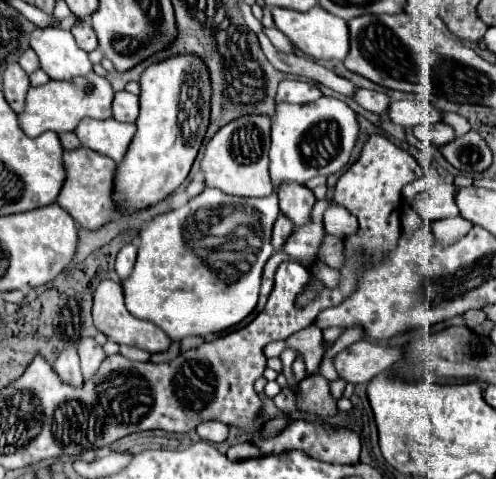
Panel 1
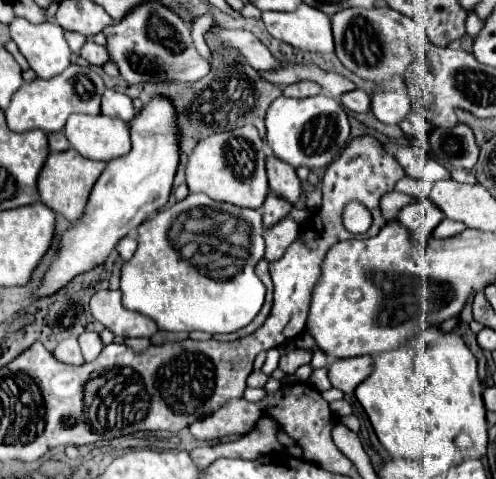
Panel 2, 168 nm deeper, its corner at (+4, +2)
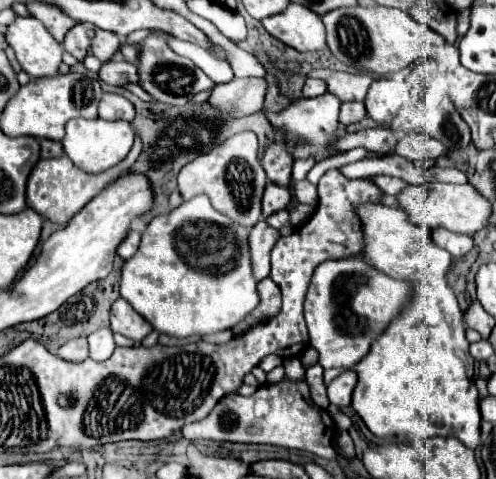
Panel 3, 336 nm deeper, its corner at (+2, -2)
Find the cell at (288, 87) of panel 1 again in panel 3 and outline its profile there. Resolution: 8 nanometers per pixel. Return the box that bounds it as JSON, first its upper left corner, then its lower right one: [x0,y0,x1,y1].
[302,79,326,97]

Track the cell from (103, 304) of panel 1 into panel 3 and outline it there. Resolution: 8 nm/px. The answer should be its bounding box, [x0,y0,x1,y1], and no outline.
[110,297,152,343]

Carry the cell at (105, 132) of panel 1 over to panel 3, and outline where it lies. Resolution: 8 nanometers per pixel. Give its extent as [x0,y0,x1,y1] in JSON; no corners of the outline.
[62,119,134,173]

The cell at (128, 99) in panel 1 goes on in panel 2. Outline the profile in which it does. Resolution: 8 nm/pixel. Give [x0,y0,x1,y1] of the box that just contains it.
[102,89,134,121]

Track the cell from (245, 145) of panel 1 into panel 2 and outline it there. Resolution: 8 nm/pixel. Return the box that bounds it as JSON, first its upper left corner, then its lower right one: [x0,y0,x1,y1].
[186,125,268,209]

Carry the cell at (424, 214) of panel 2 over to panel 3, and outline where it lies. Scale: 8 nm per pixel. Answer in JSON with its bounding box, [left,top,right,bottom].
[352,205,480,460]

